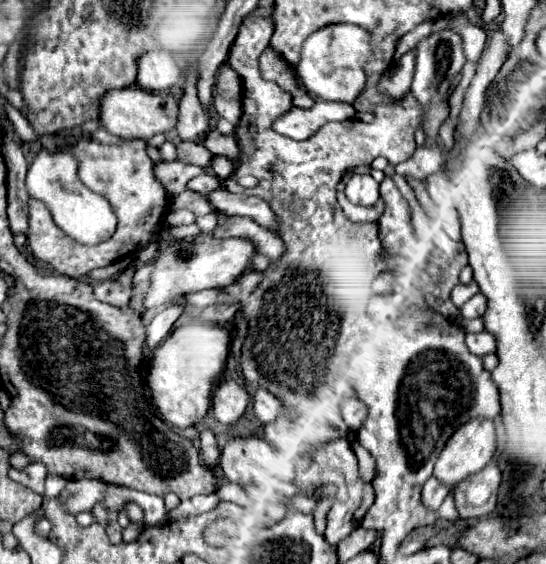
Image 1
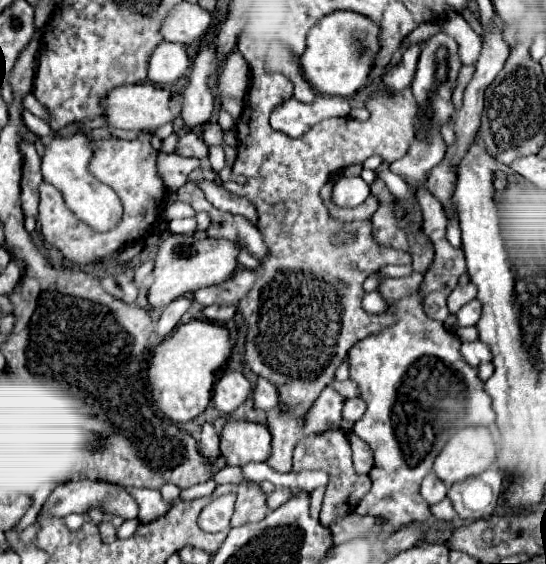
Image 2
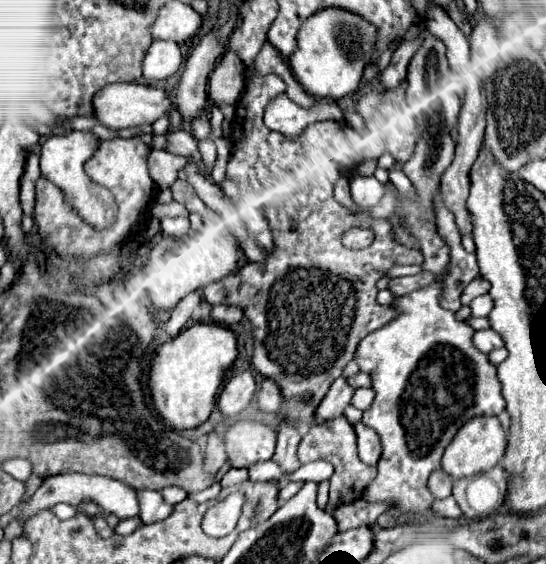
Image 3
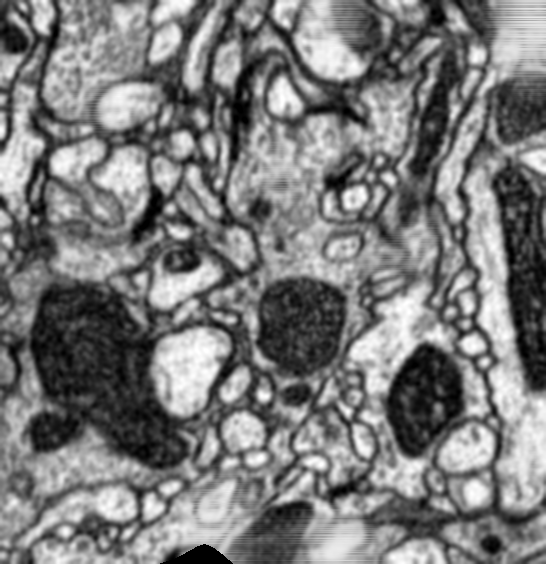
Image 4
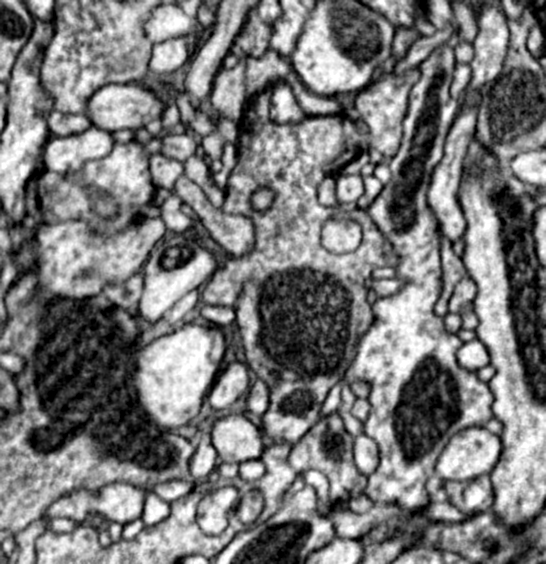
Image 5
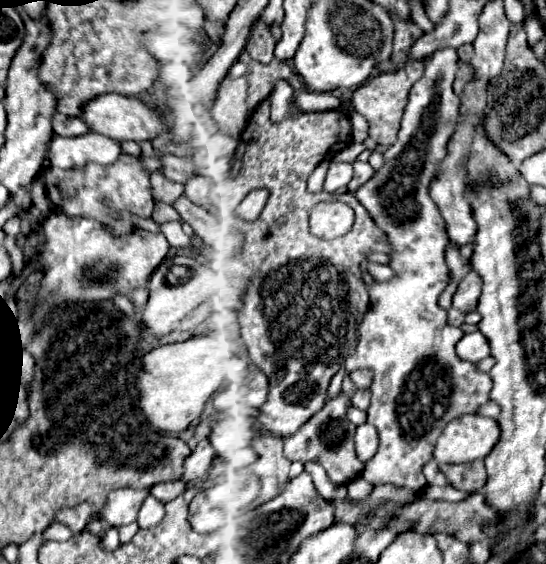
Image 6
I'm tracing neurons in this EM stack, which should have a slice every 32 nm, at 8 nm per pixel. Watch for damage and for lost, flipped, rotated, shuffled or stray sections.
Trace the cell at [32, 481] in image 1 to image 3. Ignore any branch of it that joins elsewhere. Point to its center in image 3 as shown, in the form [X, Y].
[20, 468]

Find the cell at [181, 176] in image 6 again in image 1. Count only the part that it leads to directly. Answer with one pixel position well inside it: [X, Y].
[193, 153]

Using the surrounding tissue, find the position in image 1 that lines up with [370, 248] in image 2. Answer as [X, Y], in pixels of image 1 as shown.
[380, 248]

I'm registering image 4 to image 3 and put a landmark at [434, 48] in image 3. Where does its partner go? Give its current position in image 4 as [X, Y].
[455, 48]

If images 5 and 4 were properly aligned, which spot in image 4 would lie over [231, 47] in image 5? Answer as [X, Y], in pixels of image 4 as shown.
[227, 20]

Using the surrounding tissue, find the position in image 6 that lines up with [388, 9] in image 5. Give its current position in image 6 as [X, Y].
[389, 6]

